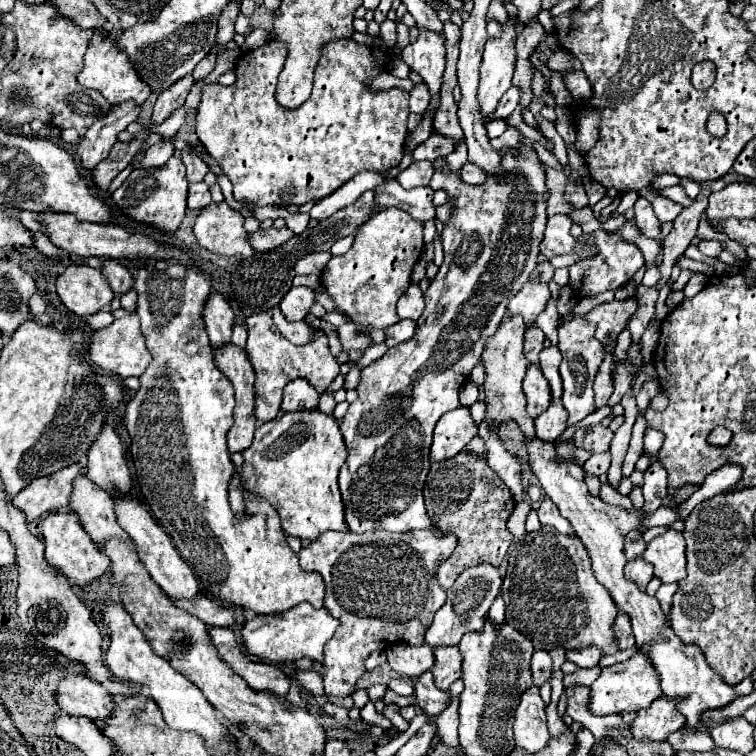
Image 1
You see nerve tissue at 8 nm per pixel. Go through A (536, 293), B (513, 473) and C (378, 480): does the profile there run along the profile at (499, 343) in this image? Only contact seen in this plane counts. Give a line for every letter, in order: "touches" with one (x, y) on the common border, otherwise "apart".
A: touches (518, 314)
B: touches (489, 427)
C: touches (490, 336)

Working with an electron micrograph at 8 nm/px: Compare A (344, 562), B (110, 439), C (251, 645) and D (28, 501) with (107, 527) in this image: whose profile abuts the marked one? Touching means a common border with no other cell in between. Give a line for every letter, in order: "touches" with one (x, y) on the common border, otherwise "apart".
A: apart
B: touches (96, 484)
C: apart
D: touches (72, 490)

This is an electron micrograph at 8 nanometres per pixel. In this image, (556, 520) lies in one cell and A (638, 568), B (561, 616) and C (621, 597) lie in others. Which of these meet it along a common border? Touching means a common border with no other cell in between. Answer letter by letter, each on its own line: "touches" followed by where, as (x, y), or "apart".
A: apart
B: touches (557, 531)
C: touches (561, 515)

